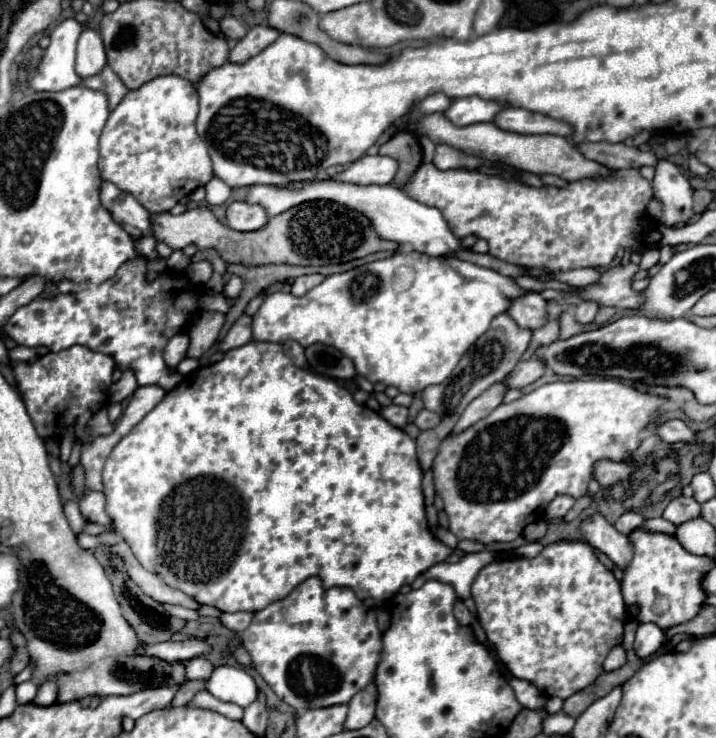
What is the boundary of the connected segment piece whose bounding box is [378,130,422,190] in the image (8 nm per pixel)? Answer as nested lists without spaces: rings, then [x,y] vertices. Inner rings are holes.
[[[400,130],[396,132],[386,144],[380,146],[378,150],[384,156],[390,156],[398,162],[398,174],[392,180],[396,188],[404,188],[406,182],[412,178],[416,168],[422,164],[422,148],[418,142],[418,136],[410,130]]]

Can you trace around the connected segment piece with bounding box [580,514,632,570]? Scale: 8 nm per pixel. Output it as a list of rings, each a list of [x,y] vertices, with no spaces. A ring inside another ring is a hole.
[[[594,514],[592,518],[588,518],[580,530],[584,534],[584,540],[604,552],[620,570],[624,570],[632,560],[630,536],[620,534],[604,520],[602,514]]]

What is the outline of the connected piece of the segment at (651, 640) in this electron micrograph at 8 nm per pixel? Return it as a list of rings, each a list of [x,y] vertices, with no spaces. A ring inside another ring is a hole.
[[[640,624],[636,630],[634,652],[638,658],[650,658],[662,648],[662,642],[664,642],[664,632],[656,628],[656,624]]]

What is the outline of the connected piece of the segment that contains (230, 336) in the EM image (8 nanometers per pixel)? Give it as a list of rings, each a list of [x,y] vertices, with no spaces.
[[[242,314],[234,322],[234,326],[226,334],[226,338],[218,346],[214,346],[214,352],[228,352],[228,350],[238,348],[238,346],[244,346],[248,342],[252,342],[252,316]]]

